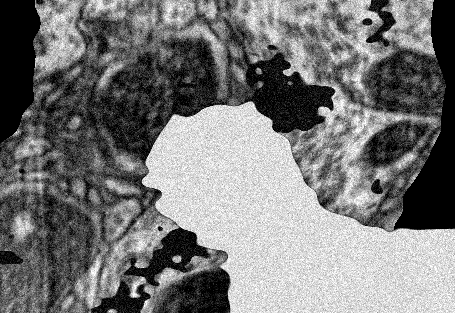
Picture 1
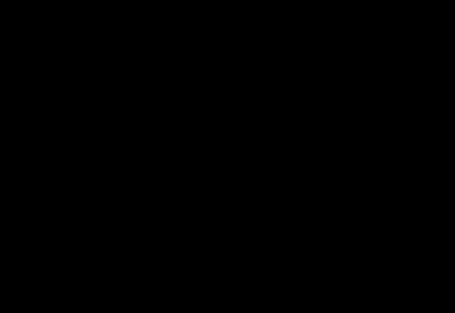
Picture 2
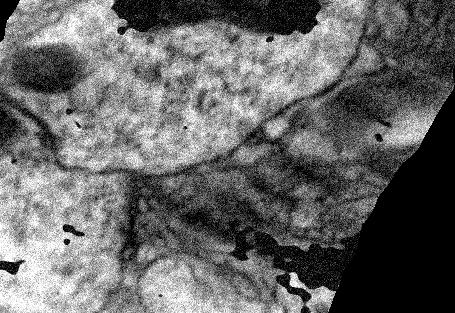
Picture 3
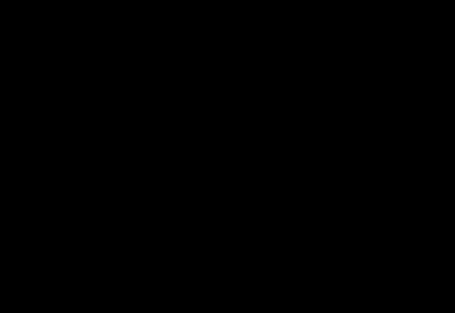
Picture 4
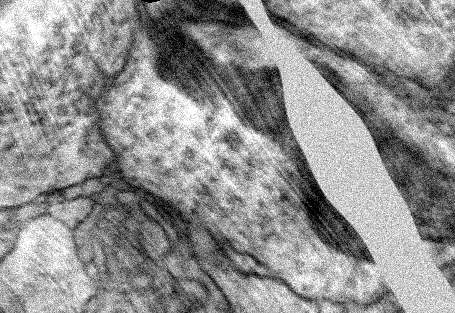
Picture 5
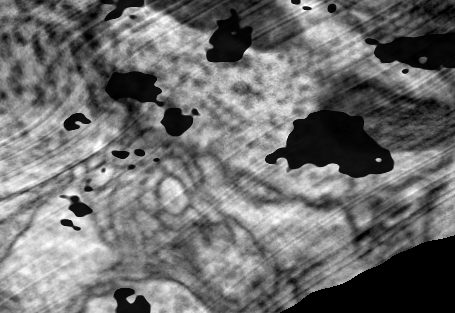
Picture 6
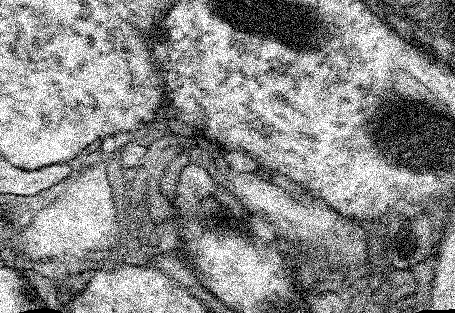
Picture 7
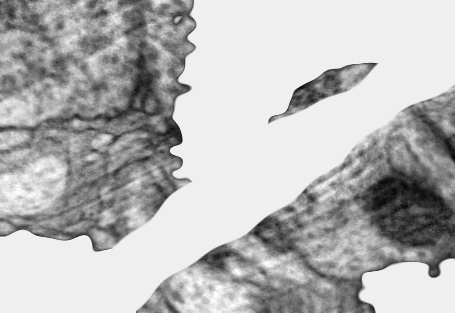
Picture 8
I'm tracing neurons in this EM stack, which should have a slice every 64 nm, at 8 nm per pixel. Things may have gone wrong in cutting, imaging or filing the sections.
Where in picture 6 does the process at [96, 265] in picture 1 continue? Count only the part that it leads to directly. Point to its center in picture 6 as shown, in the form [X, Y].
[363, 213]

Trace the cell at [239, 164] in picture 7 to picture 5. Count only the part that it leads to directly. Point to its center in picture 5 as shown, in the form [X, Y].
[203, 242]

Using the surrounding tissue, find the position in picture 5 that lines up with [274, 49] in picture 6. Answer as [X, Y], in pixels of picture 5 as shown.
[268, 130]

